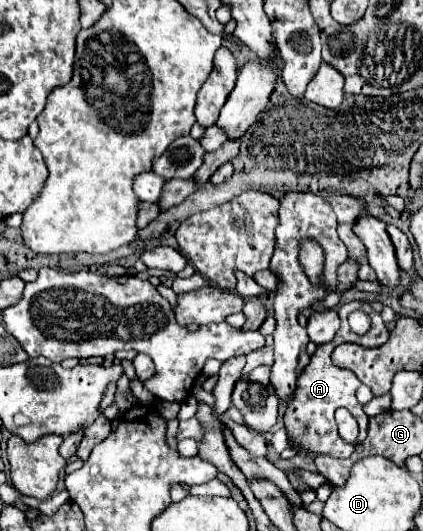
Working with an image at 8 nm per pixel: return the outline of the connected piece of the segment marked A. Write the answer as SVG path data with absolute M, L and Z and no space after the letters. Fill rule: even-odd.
M351 301L351 303L345 303L339 307L339 317L341 317L341 327L339 331L335 333L335 337L329 341L329 343L323 343L323 345L317 345L315 353L311 355L311 363L301 371L299 375L299 381L297 381L297 391L291 399L291 403L287 405L287 411L285 411L285 427L287 427L287 433L289 433L289 443L291 445L299 445L303 449L307 449L313 457L315 455L333 455L333 457L349 457L353 451L355 451L355 445L343 441L337 433L337 425L335 425L335 419L333 419L333 413L337 407L345 407L351 411L351 415L357 419L359 423L359 437L357 437L357 443L361 443L365 437L367 437L367 421L369 417L365 415L363 411L363 405L357 401L355 397L355 391L359 389L361 381L357 379L357 375L349 369L343 369L343 367L337 367L333 361L331 361L331 353L337 345L341 343L357 343L361 347L381 347L387 339L389 339L389 329L385 327L381 315L369 305L369 301ZM355 309L363 309L371 319L373 319L373 327L367 335L355 335L349 327L347 327L347 315Z

